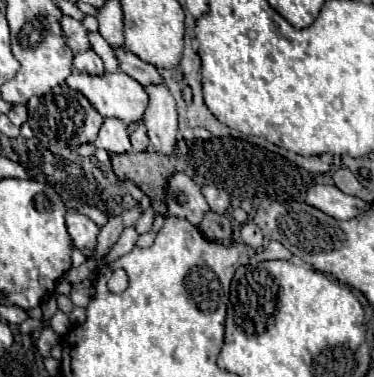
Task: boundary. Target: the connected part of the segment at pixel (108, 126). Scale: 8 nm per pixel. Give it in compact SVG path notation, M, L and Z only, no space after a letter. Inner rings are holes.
M106 119L100 127L96 147L110 153L130 153L132 145L128 139L128 127L120 119Z

